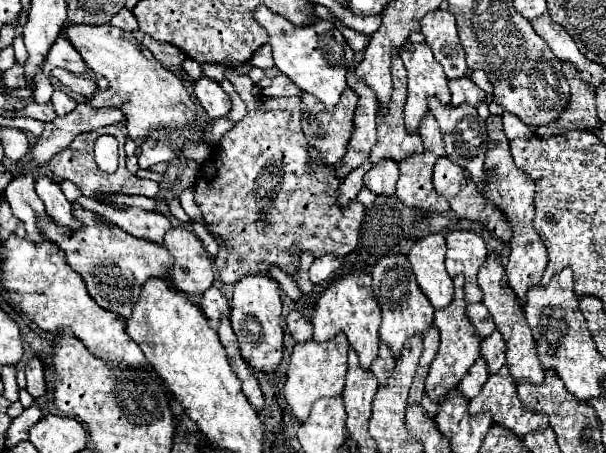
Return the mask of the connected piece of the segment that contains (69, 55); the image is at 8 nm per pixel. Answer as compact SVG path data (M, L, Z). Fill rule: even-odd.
M59 36L53 46L49 48L49 54L43 62L43 72L45 70L53 70L53 68L65 68L71 74L85 74L87 66L81 62L81 56L73 50L73 46L69 46L69 42L65 42L63 36Z

